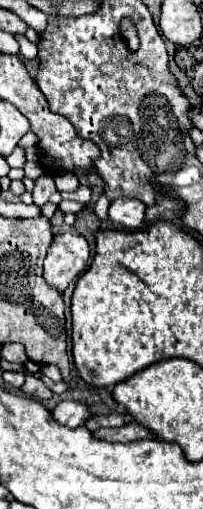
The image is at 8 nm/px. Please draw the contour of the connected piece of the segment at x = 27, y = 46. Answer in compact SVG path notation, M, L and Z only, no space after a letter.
M16 35L16 39L18 39L18 43L20 43L20 53L22 53L22 57L26 57L26 59L36 59L38 47L36 47L34 43L30 43L24 35Z

